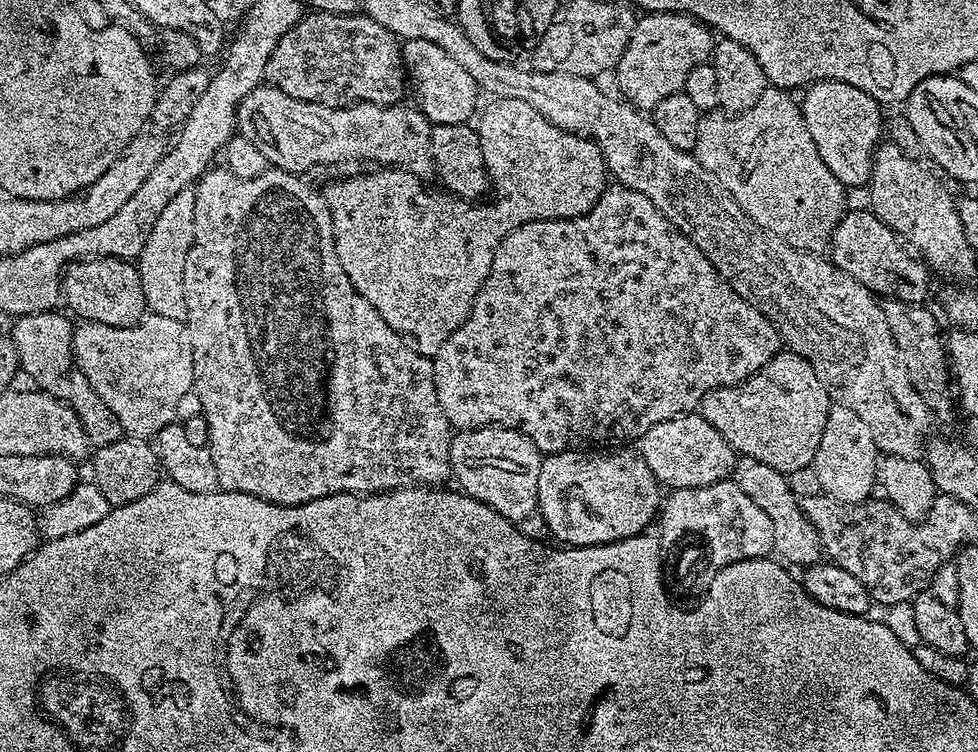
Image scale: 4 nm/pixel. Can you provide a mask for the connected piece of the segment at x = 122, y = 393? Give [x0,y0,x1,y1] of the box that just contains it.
[73,315,193,439]

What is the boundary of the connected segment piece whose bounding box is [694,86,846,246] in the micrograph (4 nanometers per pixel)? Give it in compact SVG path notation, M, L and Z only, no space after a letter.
M770 86L750 110L731 118L720 110L703 113L694 155L725 185L732 172L728 190L757 226L789 244L808 246L819 236L827 237L839 224L846 211L846 188L830 174L810 138L799 103L788 96L785 89Z

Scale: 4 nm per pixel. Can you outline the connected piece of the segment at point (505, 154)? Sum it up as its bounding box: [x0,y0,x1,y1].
[330,98,606,358]

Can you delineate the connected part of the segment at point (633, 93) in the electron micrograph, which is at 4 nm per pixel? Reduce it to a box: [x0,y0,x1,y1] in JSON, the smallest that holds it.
[614,12,713,110]

